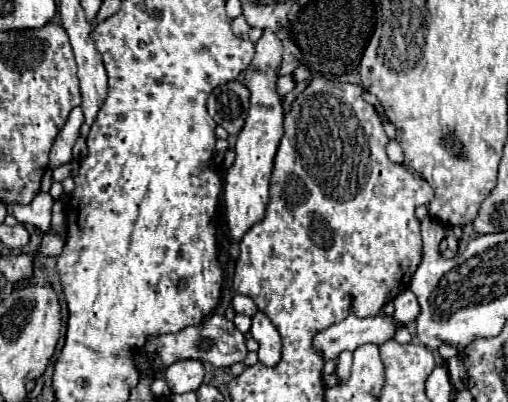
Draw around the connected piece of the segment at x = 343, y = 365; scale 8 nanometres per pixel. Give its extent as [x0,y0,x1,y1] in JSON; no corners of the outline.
[337,351,353,382]

